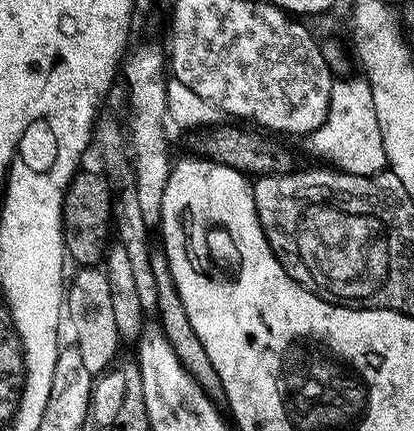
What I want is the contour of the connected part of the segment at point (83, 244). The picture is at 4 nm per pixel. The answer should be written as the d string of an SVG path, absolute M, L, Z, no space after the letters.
M78 170L67 185L63 197L60 230L65 235L65 253L77 262L78 268L96 267L104 260L107 250L105 238L110 238L113 220L113 191L104 174Z

